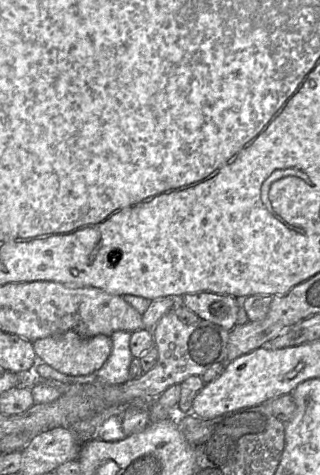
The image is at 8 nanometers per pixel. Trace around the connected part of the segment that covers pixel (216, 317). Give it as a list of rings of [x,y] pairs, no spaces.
[[[212,292],[186,294],[178,303],[193,311],[200,319],[212,322],[228,331],[237,324],[240,300]]]

